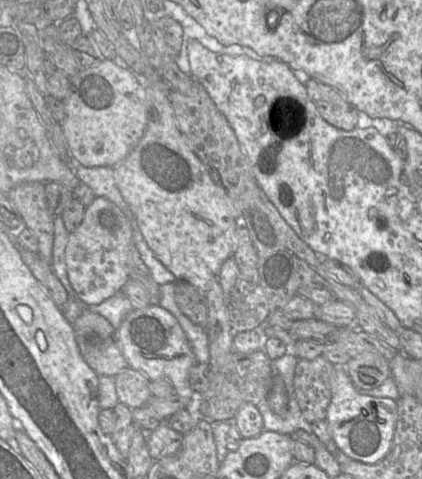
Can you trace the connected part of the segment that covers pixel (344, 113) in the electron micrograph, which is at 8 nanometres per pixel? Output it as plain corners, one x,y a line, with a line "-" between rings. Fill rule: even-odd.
310,77
304,87
320,116
342,130
358,127
359,111
332,86

